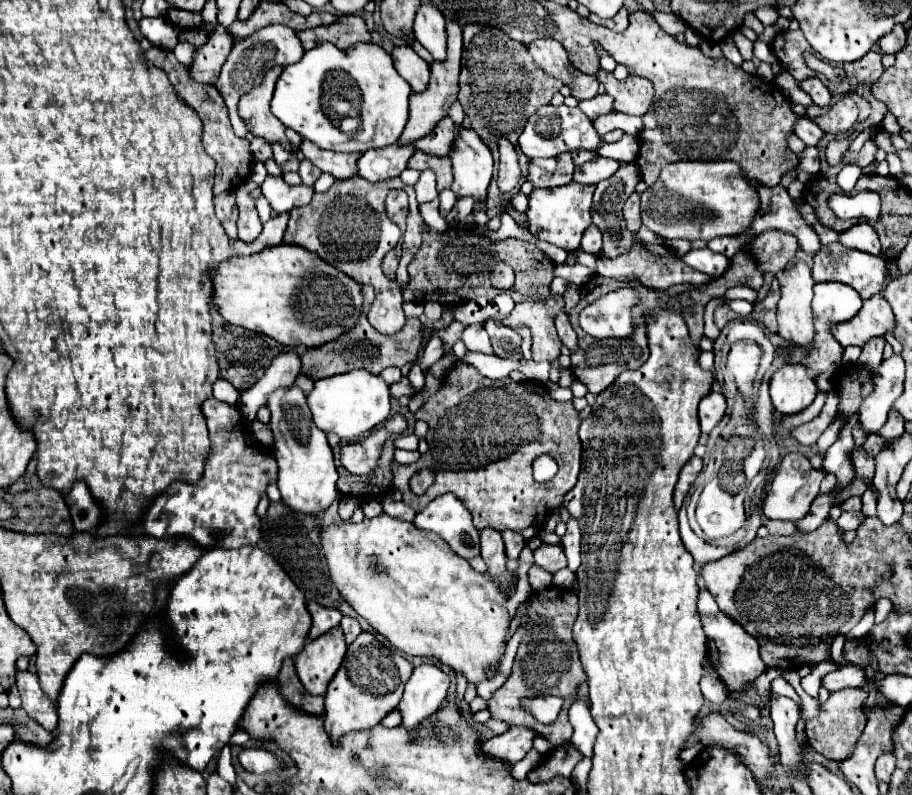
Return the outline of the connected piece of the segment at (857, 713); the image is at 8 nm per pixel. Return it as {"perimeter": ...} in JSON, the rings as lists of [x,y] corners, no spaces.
{"perimeter":[[[840,689],[830,693],[828,701],[820,705],[820,713],[814,719],[806,721],[806,737],[808,737],[808,745],[824,755],[826,759],[832,761],[842,761],[846,759],[856,741],[860,739],[864,727],[866,727],[866,713],[864,713],[864,703],[868,699],[868,693],[864,693],[864,689]]]}

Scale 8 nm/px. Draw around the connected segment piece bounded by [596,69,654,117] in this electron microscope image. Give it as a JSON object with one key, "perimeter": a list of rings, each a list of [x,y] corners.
{"perimeter":[[[598,69],[596,79],[604,85],[604,91],[614,97],[614,109],[626,115],[642,117],[651,108],[654,87],[644,77],[626,77],[618,81],[612,73]]]}

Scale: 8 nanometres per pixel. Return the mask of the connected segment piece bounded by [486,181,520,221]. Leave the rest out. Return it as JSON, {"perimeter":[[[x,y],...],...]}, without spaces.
{"perimeter":[[[492,181],[490,185],[490,191],[488,191],[488,201],[486,201],[486,215],[488,215],[488,221],[494,219],[494,217],[500,217],[504,211],[506,211],[506,203],[512,201],[512,197],[518,193],[520,187],[516,187],[514,191],[510,193],[500,193],[498,187],[496,187],[496,181]]]}

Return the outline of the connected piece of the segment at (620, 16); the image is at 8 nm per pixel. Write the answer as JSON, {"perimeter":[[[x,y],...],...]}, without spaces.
{"perimeter":[[[622,7],[612,19],[600,19],[600,17],[596,17],[596,15],[588,15],[588,19],[592,21],[592,23],[598,23],[598,25],[606,25],[608,29],[612,29],[612,31],[618,31],[618,33],[622,33],[626,27],[628,27],[628,11]]]}

